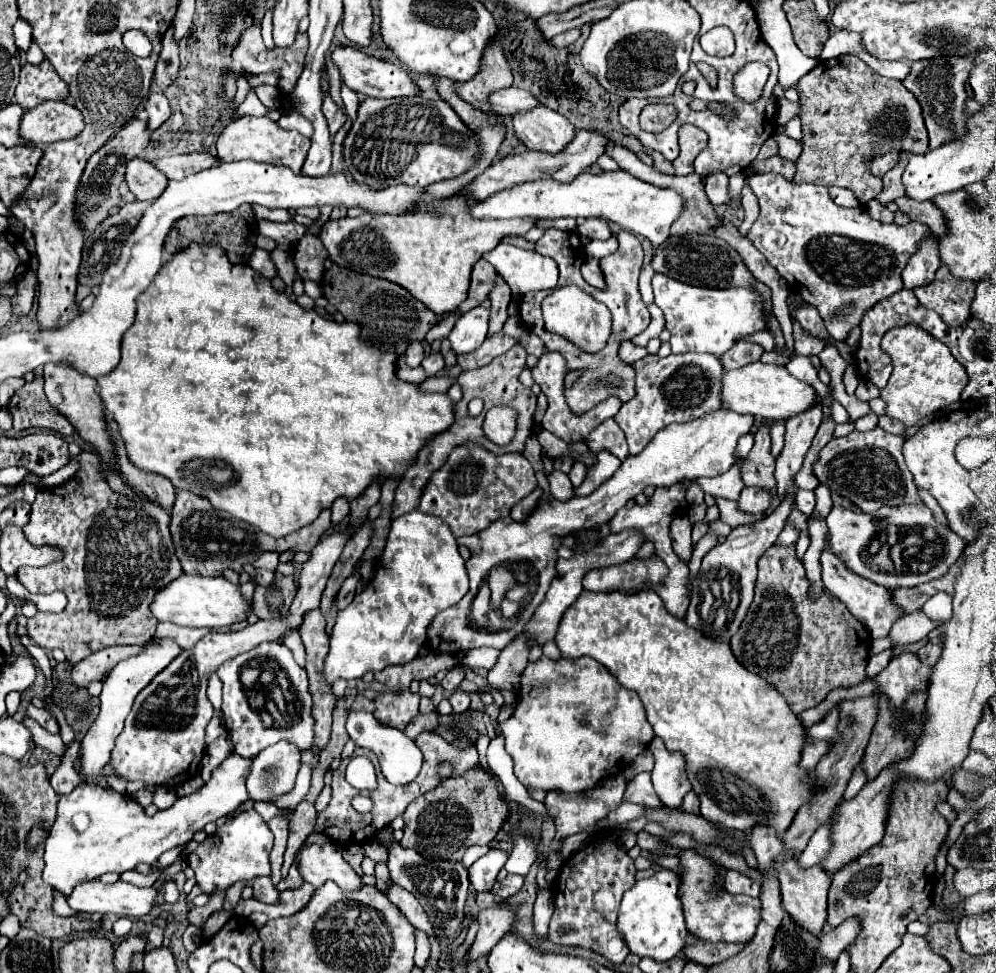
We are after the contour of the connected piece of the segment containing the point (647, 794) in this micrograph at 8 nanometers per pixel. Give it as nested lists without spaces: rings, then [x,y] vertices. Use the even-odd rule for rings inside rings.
[[[639,773],[635,779],[631,779],[627,783],[623,801],[627,803],[641,803],[647,807],[661,807],[661,799],[655,793],[653,785],[651,785],[651,775],[649,773]]]

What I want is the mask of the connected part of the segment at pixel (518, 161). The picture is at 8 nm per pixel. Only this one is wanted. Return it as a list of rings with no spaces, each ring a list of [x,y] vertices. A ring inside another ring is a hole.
[[[577,131],[573,141],[567,143],[567,147],[555,155],[551,153],[537,153],[537,151],[525,151],[525,153],[517,153],[513,157],[503,157],[493,161],[481,175],[477,175],[469,185],[465,185],[457,195],[463,197],[473,197],[473,199],[483,199],[489,197],[491,193],[497,193],[499,189],[507,189],[509,185],[517,185],[519,181],[535,181],[535,179],[543,179],[543,177],[555,177],[557,181],[571,181],[571,177],[579,175],[583,169],[587,169],[589,165],[593,165],[597,161],[599,155],[603,155],[603,149],[607,145],[609,139],[605,139],[601,133],[597,131]]]

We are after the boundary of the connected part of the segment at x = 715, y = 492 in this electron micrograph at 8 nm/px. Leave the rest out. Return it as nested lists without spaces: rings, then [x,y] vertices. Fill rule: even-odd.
[[[733,465],[727,473],[715,477],[715,479],[707,479],[707,477],[699,477],[699,479],[683,479],[681,485],[689,487],[691,483],[699,483],[701,489],[713,497],[723,497],[729,501],[737,501],[737,497],[741,495],[741,489],[745,487],[743,481],[739,479],[739,467]]]

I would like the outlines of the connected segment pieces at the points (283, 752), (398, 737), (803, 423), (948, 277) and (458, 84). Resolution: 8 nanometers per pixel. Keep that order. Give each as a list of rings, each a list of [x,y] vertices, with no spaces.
[[[279,741],[265,747],[251,759],[251,771],[247,775],[249,797],[271,803],[275,797],[291,793],[299,769],[301,749],[295,743]]]
[[[351,711],[347,717],[347,733],[349,737],[355,741],[357,747],[367,747],[371,751],[375,751],[381,771],[387,777],[389,783],[411,783],[423,765],[423,753],[421,749],[415,745],[413,739],[409,739],[405,733],[401,733],[399,729],[391,729],[385,725],[379,725],[379,721],[375,721],[373,713],[369,711]]]
[[[821,401],[813,403],[807,411],[787,419],[787,423],[785,423],[785,427],[787,427],[785,447],[783,447],[781,455],[777,457],[777,467],[775,467],[779,501],[785,501],[789,495],[787,491],[791,489],[791,485],[795,485],[795,475],[803,467],[805,455],[811,447],[811,441],[817,433],[821,419],[823,419]]]
[[[941,265],[929,285],[915,287],[917,299],[947,321],[947,325],[961,325],[971,317],[971,301],[975,299],[977,281],[955,277],[947,265]]]
[[[505,25],[497,27],[497,33],[493,35],[491,43],[487,45],[481,67],[479,71],[469,79],[469,81],[455,81],[453,87],[461,99],[467,103],[475,105],[477,109],[483,109],[487,115],[493,115],[491,107],[487,105],[487,95],[501,89],[501,87],[511,87],[513,85],[513,75],[511,75],[511,65],[505,55],[501,39],[509,35],[509,29]]]

